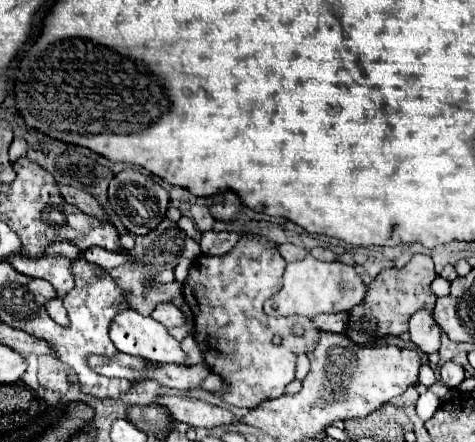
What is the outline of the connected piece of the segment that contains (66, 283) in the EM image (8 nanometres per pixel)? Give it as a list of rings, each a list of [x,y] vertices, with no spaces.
[[[44,256],[38,260],[26,260],[26,258],[10,258],[8,260],[18,272],[32,276],[32,278],[44,278],[50,284],[54,284],[60,298],[72,288],[74,274],[72,274],[72,258],[68,256]]]

